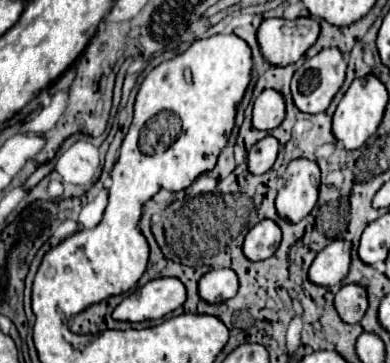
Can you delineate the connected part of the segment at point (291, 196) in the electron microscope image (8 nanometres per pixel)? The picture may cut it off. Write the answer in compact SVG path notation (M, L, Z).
M293 160L283 174L283 188L277 192L275 208L283 220L301 222L317 204L319 166L311 160Z

